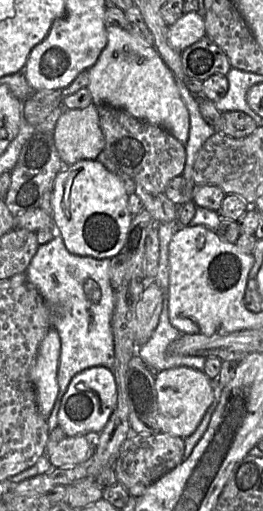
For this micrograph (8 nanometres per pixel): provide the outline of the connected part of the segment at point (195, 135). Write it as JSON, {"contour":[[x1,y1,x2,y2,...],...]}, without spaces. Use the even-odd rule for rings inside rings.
{"contour":[[177,80,177,85,190,115,189,136,185,144,186,163,181,175,188,183,193,181,193,166,197,153,206,140,215,133,215,129,202,118,199,99,192,95,185,82]]}

